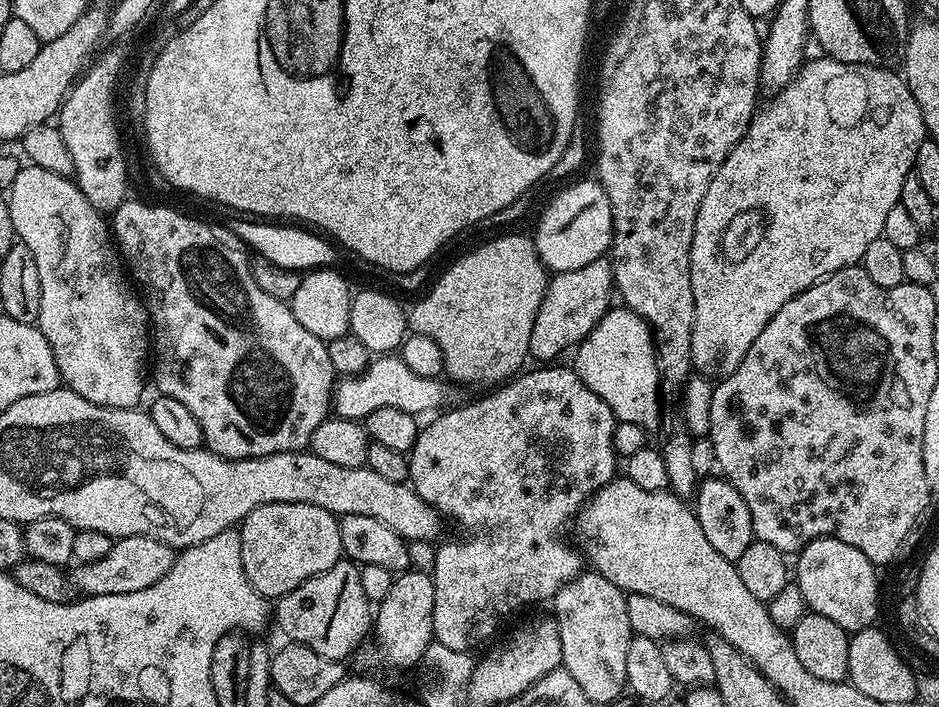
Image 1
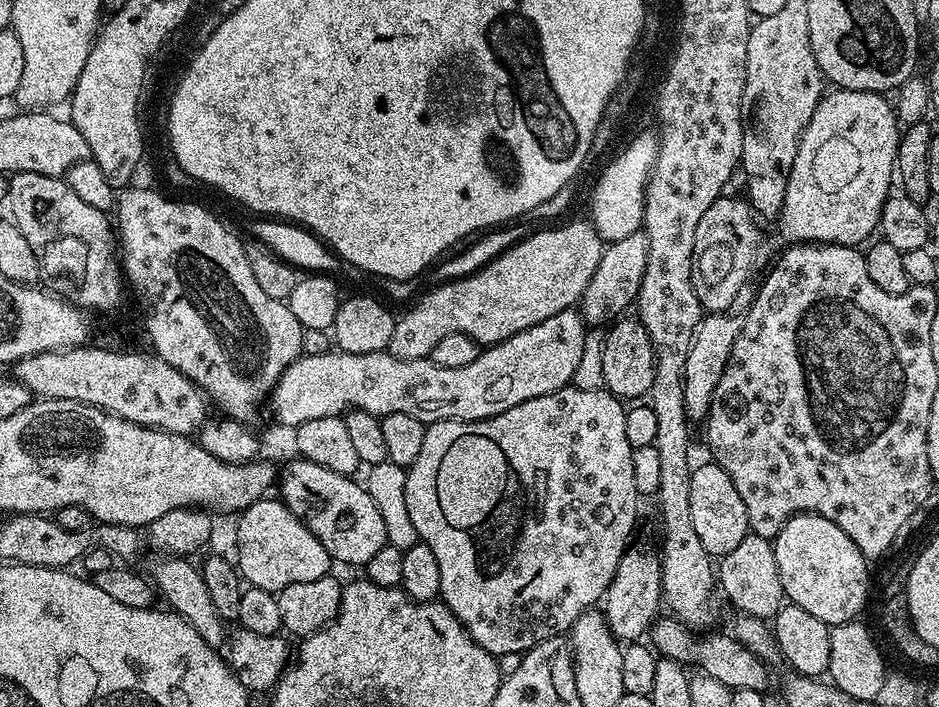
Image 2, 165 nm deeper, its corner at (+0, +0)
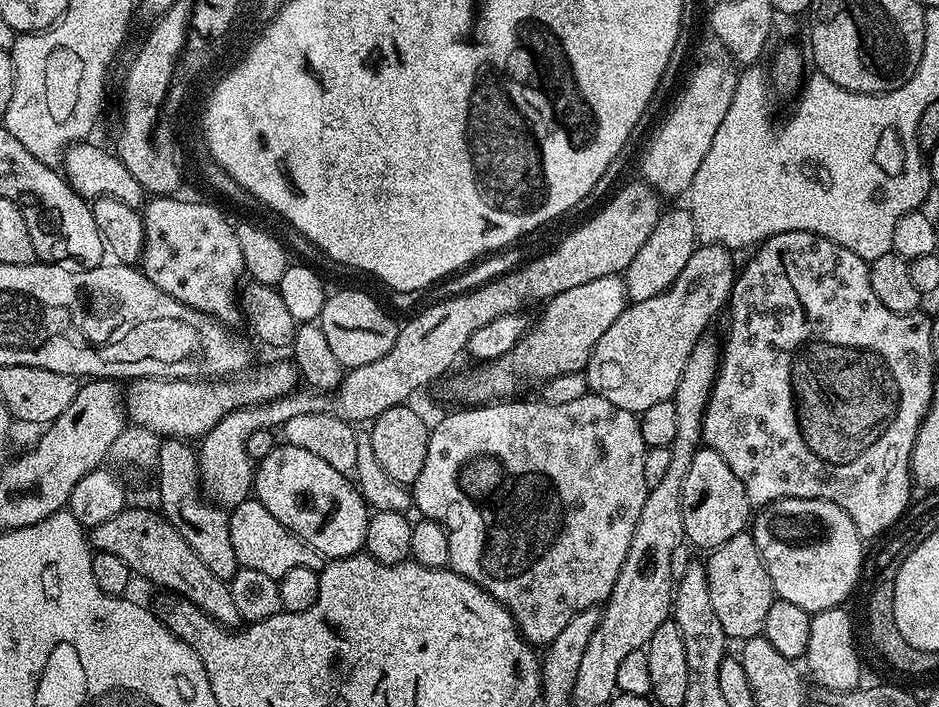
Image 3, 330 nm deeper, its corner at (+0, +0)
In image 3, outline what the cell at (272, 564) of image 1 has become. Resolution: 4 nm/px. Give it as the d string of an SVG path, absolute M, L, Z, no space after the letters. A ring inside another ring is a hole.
M255 498L244 500L231 509L228 521L230 542L234 542L234 554L242 568L262 570L262 574L279 578L295 568L319 570L326 563L325 557L311 548L305 540L294 535L289 528L282 526L282 522L278 522L278 518L274 518L274 514L270 514L270 510L266 510L266 506L262 506Z

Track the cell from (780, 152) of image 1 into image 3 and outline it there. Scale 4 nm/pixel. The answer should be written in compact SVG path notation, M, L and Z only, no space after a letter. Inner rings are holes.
M724 245L697 247L690 262L686 262L686 270L678 274L676 281L664 293L655 300L629 303L618 322L614 322L614 326L610 326L594 346L586 369L589 389L595 395L614 402L614 406L622 406L622 410L637 414L650 410L654 402L662 399L660 368L683 368L686 358L690 358L694 338L707 333L704 331L708 323L719 314L723 304L725 307L729 303L732 284L718 282L718 274L734 270L726 266L734 266L734 256Z

